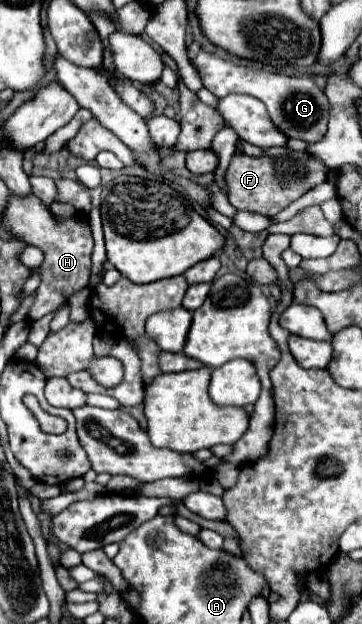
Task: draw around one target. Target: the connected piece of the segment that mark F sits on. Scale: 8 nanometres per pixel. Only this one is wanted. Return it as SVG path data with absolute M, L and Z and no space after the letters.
M270 147L264 157L234 155L224 179L228 185L228 199L238 211L276 215L292 201L302 197L308 189L326 181L326 167L306 151L296 153L288 151L288 147Z

